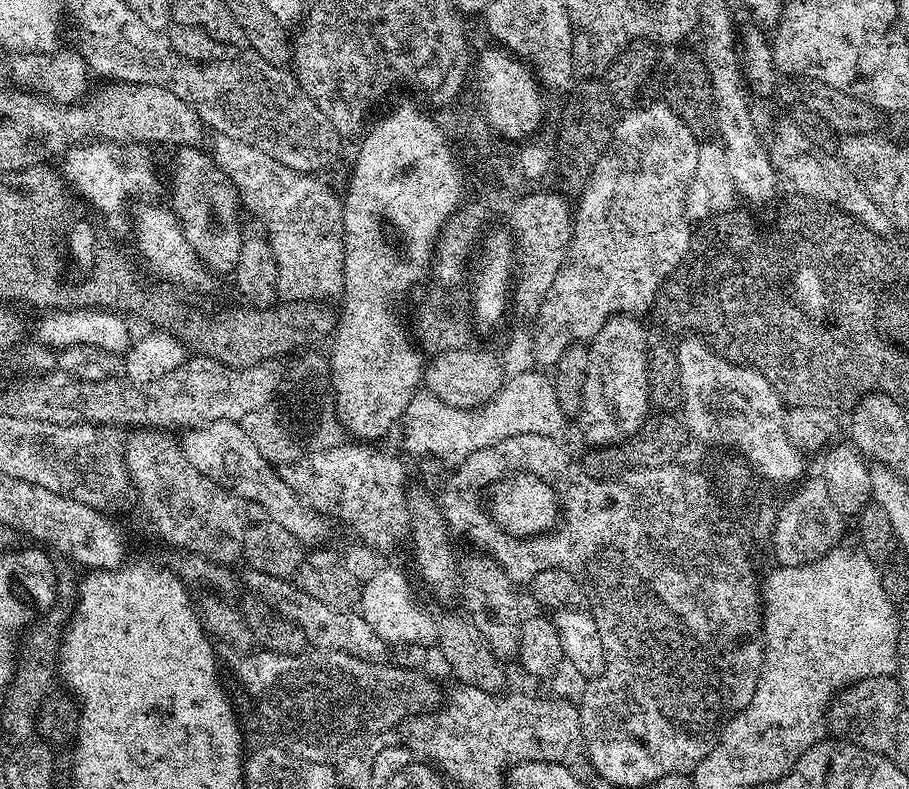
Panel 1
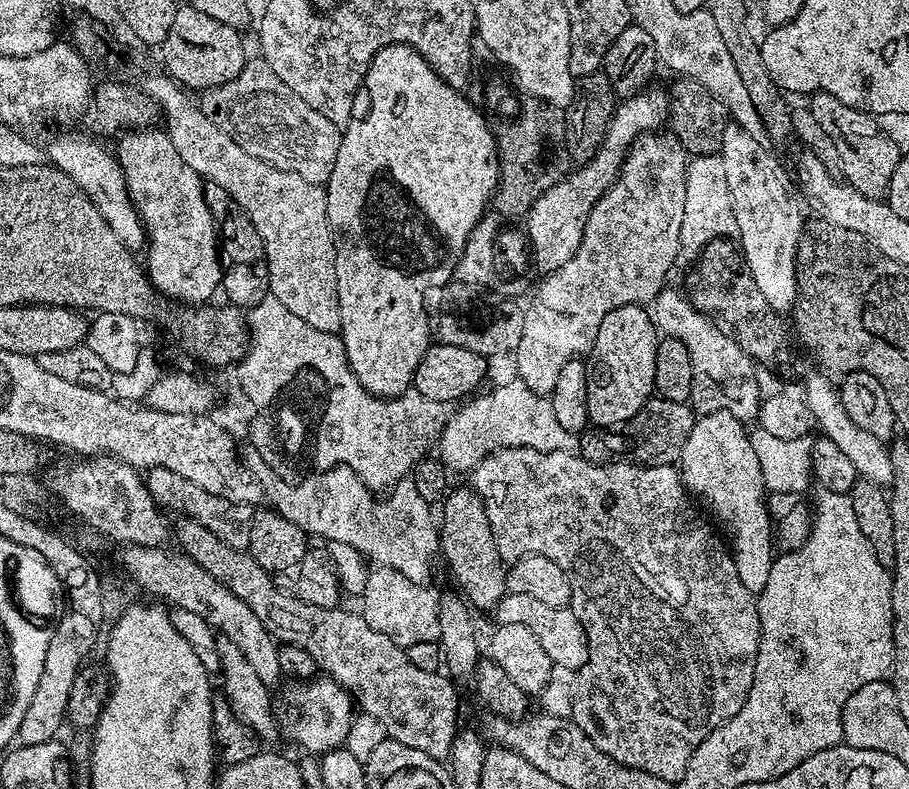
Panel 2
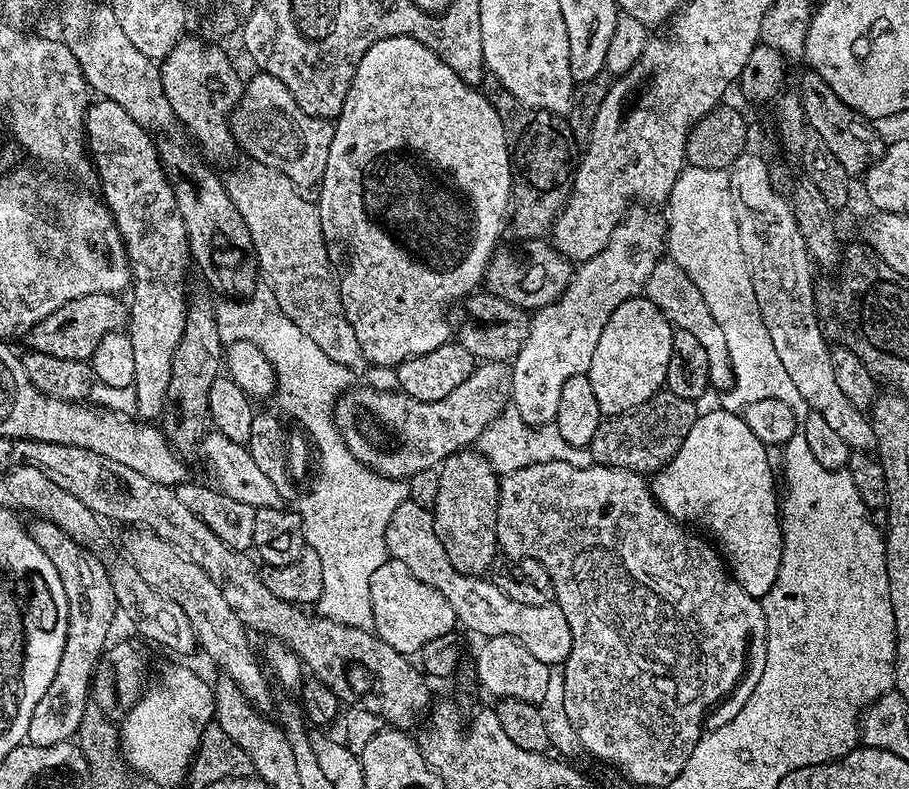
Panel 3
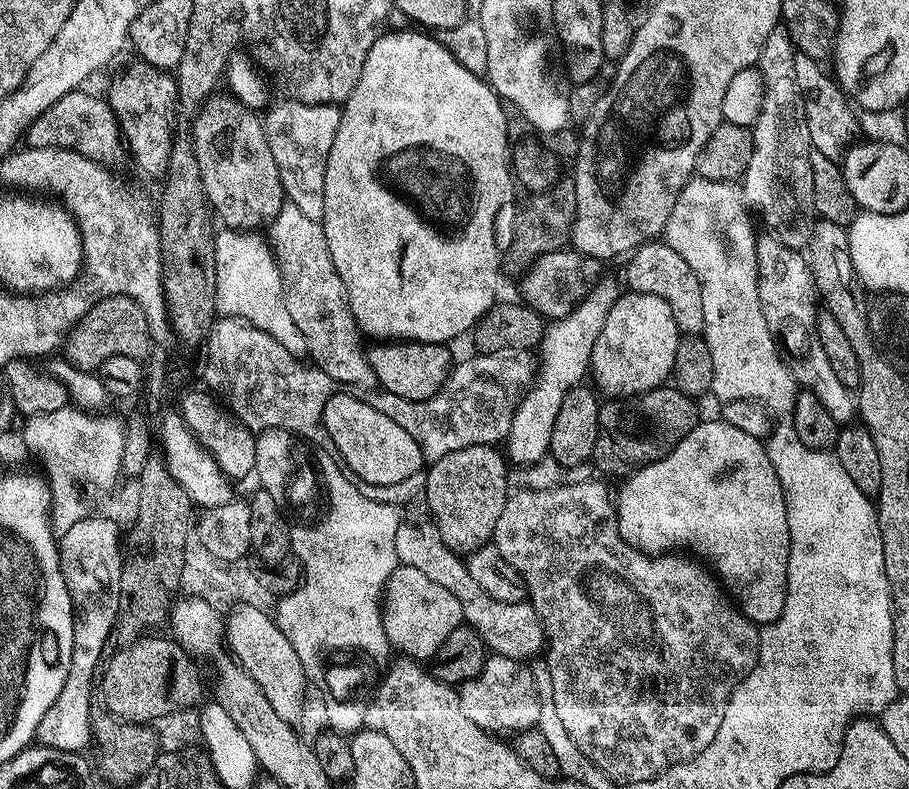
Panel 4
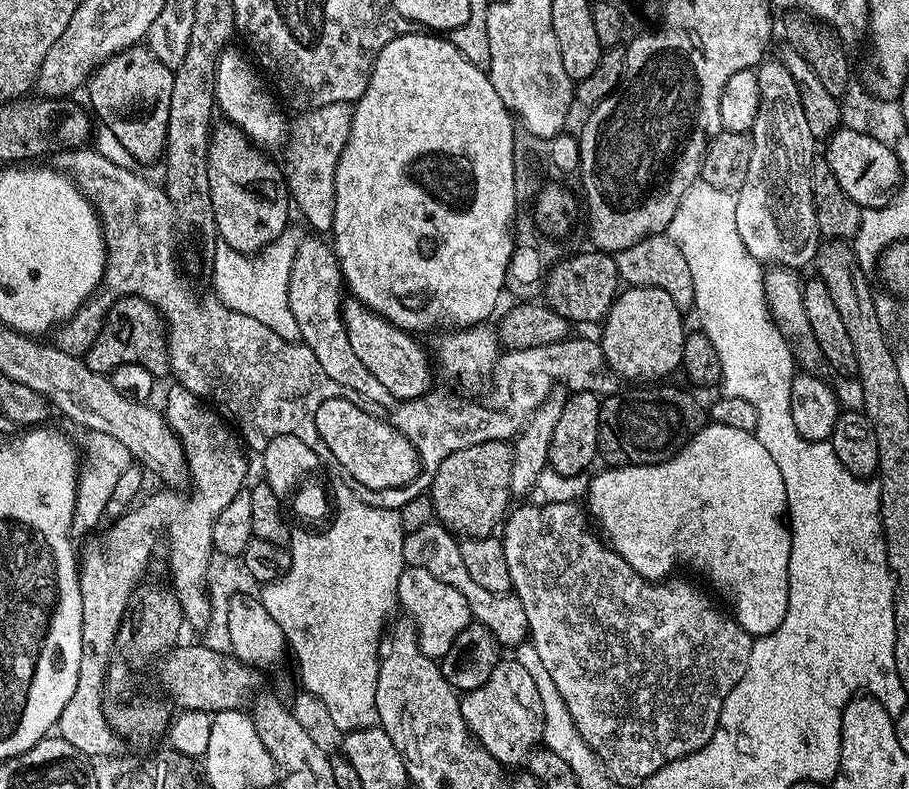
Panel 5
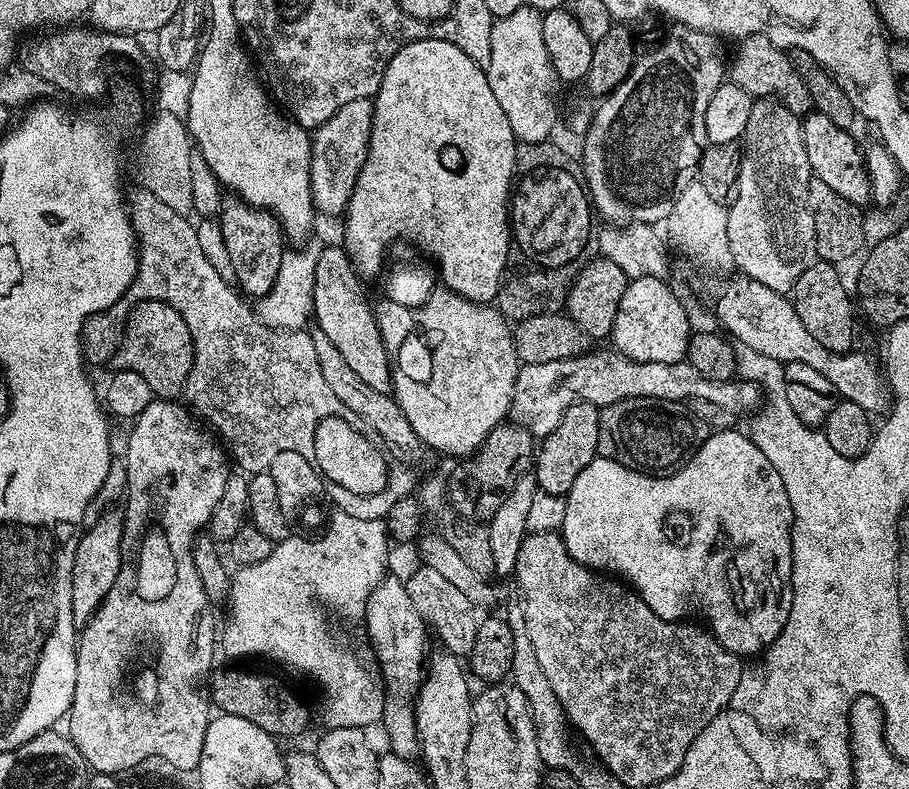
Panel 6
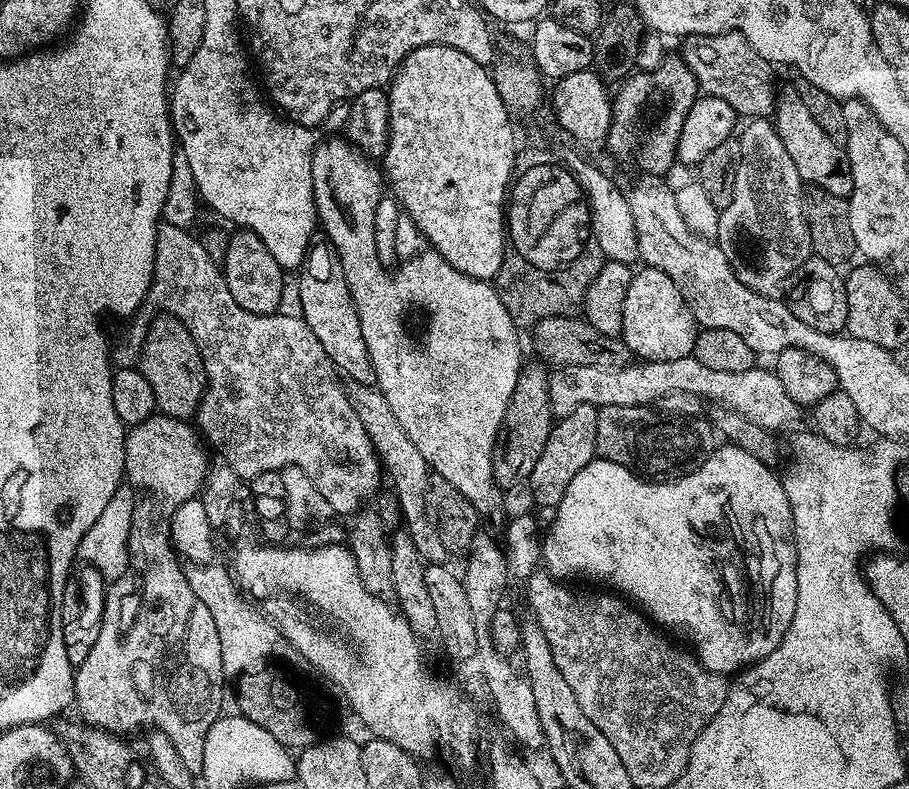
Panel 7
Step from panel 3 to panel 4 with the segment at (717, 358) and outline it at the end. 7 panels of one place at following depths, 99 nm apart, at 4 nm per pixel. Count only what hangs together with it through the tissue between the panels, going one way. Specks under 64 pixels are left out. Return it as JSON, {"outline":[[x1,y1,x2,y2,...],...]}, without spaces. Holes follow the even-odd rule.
{"outline":[[649,242,635,249,630,259,627,287,646,294,658,294,662,302,670,302,670,314,674,314,674,322,680,327,681,333,703,333,702,286,694,270,690,270,686,258,682,258,682,254,677,254,666,242]]}

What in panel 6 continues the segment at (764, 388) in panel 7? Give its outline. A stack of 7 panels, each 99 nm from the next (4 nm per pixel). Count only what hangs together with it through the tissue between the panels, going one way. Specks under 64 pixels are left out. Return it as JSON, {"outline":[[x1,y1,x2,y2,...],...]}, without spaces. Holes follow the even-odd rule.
{"outline":[[590,350,581,356,555,362,521,365,515,378,509,419,542,440,558,426,566,410,580,401,601,408,626,398,650,397,680,403,699,398,717,403,736,416,742,416,746,412,750,414,757,411,764,400,760,385,736,378,724,382,713,381,699,374,687,360,678,363,634,362,614,350,606,350]]}

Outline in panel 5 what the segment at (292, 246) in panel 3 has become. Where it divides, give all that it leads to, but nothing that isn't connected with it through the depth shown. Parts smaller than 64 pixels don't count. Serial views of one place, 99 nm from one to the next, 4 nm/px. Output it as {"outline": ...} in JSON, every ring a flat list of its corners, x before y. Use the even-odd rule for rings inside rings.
{"outline":[[301,239,300,245,294,254,294,266,290,270,290,286,286,295,290,298,290,311,294,314,294,322,298,322,300,340,310,350,314,350,314,358,322,365,322,370,334,378,349,393,357,392,361,401,369,400,385,410,393,407,394,401,390,390,362,366,362,361,356,357,354,350,350,350,350,338,344,326,342,311,342,277,340,264,336,261,336,253,332,251,323,239],[364,399,364,400,363,400]]}

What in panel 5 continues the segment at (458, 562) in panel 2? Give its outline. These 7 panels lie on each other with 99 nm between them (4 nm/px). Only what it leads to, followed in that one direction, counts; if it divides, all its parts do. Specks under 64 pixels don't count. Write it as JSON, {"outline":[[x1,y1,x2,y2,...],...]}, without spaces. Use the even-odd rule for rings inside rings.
{"outline":[[490,441,450,454,431,475,430,495,436,511,435,519,443,524,449,532,460,538,491,537,503,525,506,513,510,508,508,500,513,499,510,486,510,470,512,468,513,447,507,441]]}

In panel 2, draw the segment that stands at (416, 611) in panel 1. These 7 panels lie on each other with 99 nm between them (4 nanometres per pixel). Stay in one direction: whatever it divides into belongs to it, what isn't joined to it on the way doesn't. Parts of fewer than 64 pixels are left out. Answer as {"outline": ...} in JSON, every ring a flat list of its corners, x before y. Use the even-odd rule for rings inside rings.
{"outline":[[373,567,368,573,362,593,363,618,367,624,374,626,374,630,378,630,378,634,386,634,390,642,405,650,414,646,414,642,437,642,440,638,438,626,440,601,437,593,432,593,430,589,431,587,418,582,410,582,410,578,398,574,398,570]]}

